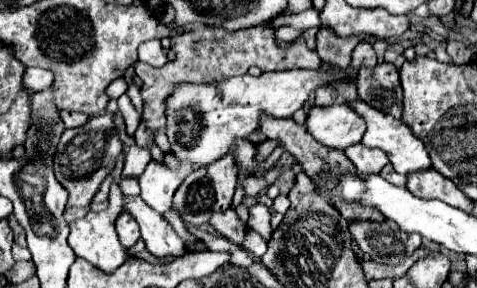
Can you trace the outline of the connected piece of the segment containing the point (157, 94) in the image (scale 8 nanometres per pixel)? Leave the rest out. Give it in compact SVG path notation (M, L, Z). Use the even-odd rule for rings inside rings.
M189 23L183 27L183 35L171 37L171 47L175 49L175 59L167 63L165 67L153 69L145 63L135 65L137 77L143 81L143 123L147 131L153 129L165 129L165 97L171 91L171 85L181 81L191 83L215 83L215 79L227 79L233 75L245 75L251 66L261 67L263 71L283 71L283 69L307 69L317 70L319 68L319 55L307 49L305 39L297 37L295 41L287 45L277 45L273 37L273 27L269 25L257 25L251 29L239 29L239 31L227 31L223 27L209 27L199 23Z

